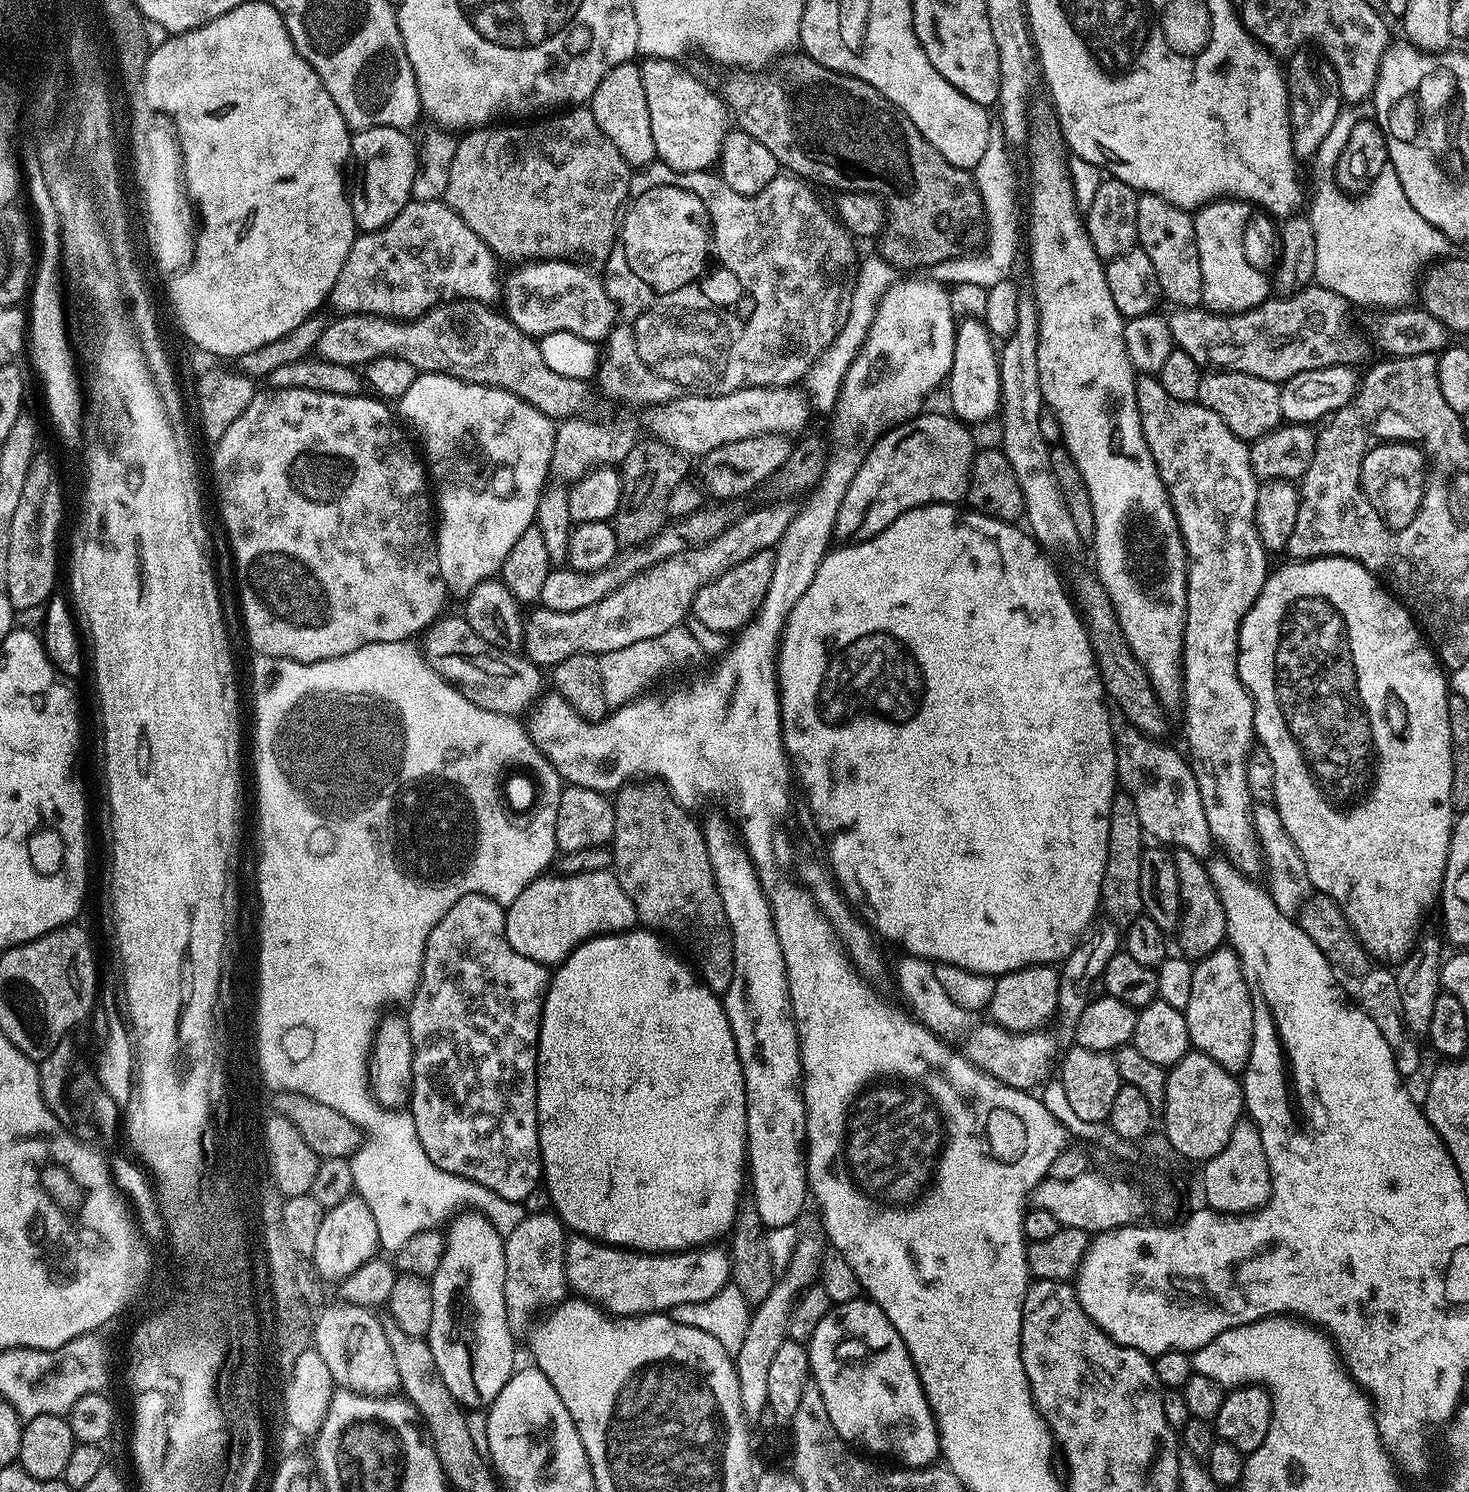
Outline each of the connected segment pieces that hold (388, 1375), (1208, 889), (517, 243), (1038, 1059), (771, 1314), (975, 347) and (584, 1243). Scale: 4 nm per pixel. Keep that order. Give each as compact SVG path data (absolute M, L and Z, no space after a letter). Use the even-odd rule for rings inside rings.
M329 1303L316 1317L316 1335L314 1337L314 1347L318 1354L322 1354L326 1367L330 1369L333 1385L339 1386L346 1392L356 1392L359 1396L388 1398L399 1393L401 1386L398 1378L398 1366L394 1363L394 1353L390 1350L390 1342L386 1342L386 1334L380 1325L381 1317L375 1311L359 1308L353 1304L335 1303Z
M1185 848L1175 849L1174 855L1180 887L1180 923L1176 925L1174 935L1180 943L1179 955L1192 962L1199 962L1214 954L1214 950L1218 950L1225 943L1228 934L1226 910L1222 910L1222 902L1212 885L1208 864Z
M576 106L571 110L564 110L559 114L549 116L552 116L549 120L540 120L537 124L526 125L525 128L481 126L461 135L456 141L454 163L450 166L450 183L446 185L443 201L460 215L462 222L466 222L466 226L470 226L470 230L474 230L474 234L478 234L478 238L482 238L488 249L501 261L513 260L513 265L516 266L523 265L525 262L541 260L566 260L569 262L597 260L597 262L603 262L607 260L618 239L618 213L625 207L626 201L629 199L630 165L626 162L626 158L622 158L622 154L618 154L618 146L614 146L614 142L610 142L610 138L606 138L606 134L602 134L598 122L594 122L591 107Z
M995 1022L980 1024L972 1033L967 1033L968 1041L962 1047L962 1054L978 1070L994 1077L998 1082L1014 1089L1029 1091L1035 1089L1046 1078L1044 1077L1050 1066L1054 1054L1053 1042L1041 1031L1034 1032L1007 1032Z
M819 1235L804 1236L792 1248L792 1257L788 1260L788 1269L781 1271L776 1278L776 1285L766 1294L761 1304L755 1305L751 1313L746 1338L742 1338L742 1350L734 1354L738 1390L742 1398L744 1419L749 1422L759 1421L762 1410L768 1407L766 1389L770 1383L770 1361L778 1346L788 1336L788 1323L792 1317L792 1306L800 1299L801 1292L817 1283L820 1274L820 1257L826 1251L826 1244ZM756 1312L756 1313L755 1313Z
M964 318L957 323L954 338L954 362L948 371L946 389L951 411L957 420L975 426L979 420L988 420L1000 411L1000 362L994 337L983 319Z
M572 1234L567 1237L564 1245L564 1270L569 1289L579 1299L596 1305L613 1317L651 1316L667 1313L682 1304L709 1300L730 1282L732 1262L729 1253L716 1247L720 1246L701 1246L690 1248L687 1252L653 1254L634 1252L631 1248L618 1248L615 1244L602 1244L588 1236Z

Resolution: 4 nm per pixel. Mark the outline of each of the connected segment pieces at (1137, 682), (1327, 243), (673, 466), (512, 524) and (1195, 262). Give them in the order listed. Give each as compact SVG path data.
M1088 570L1088 572L1077 574L1074 603L1092 643L1092 653L1096 656L1096 665L1100 671L1100 681L1104 684L1105 697L1115 707L1117 704L1124 711L1124 716L1128 719L1125 721L1133 727L1153 738L1163 737L1163 732L1168 728L1167 722L1164 721L1165 709L1156 696L1156 691L1152 689L1152 684L1148 681L1148 671L1130 650L1122 634L1118 614L1110 602L1110 594L1106 594L1106 586L1102 586L1095 571Z
M1343 115L1334 118L1334 126L1330 130L1330 134L1326 134L1326 138L1322 138L1322 146L1316 152L1314 163L1316 163L1316 197L1311 197L1310 208L1312 204L1312 212L1310 211L1310 219L1314 226L1314 270L1316 271L1315 283L1321 288L1329 288L1334 290L1334 294L1342 294L1348 299L1349 305L1356 304L1377 304L1383 310L1395 310L1411 305L1418 296L1418 281L1421 279L1422 273L1433 262L1439 261L1441 258L1449 255L1450 242L1440 233L1440 230L1434 227L1426 218L1422 218L1422 214L1418 214L1418 210L1414 210L1414 206L1410 206L1410 198L1406 198L1406 190L1402 190L1402 182L1398 182L1398 174L1389 166L1383 168L1376 177L1367 185L1368 188L1361 194L1357 200L1351 200L1342 189L1336 185L1336 176L1332 171L1337 171L1340 156L1344 152L1344 142L1346 139L1346 120Z
M658 439L636 440L630 454L618 465L620 473L620 501L610 523L616 531L616 542L620 546L647 544L669 523L668 503L674 486L685 483L689 457L683 452L666 446Z
M425 372L423 374L417 375L416 381L410 386L410 390L406 390L406 394L402 394L398 401L398 407L400 407L399 415L403 417L405 416L408 419L407 427L420 435L420 444L418 440L418 448L422 453L423 463L426 465L427 475L430 477L431 487L434 489L435 499L438 501L438 531L436 534L436 553L438 554L438 566L444 564L444 573L442 573L442 582L445 586L450 584L473 584L474 586L478 586L482 583L482 579L480 576L483 576L485 580L493 579L497 574L492 570L495 568L496 571L500 571L496 564L503 566L506 562L506 554L510 554L510 549L514 547L514 542L518 542L518 538L522 538L533 527L536 511L538 510L538 502L542 498L542 493L540 492L544 488L544 479L549 479L550 469L552 467L552 451L554 450L554 438L556 437L556 426L557 421L553 420L552 417L547 416L546 414L542 414L539 412L534 406L530 406L530 402L526 402L522 398L518 398L514 394L510 394L506 390L502 390L501 388L492 388L489 384L471 384L470 382L466 382L465 380L459 380L458 378L454 378L453 376L443 376L442 374L438 374L437 372Z
M1149 192L1138 195L1138 234L1136 242L1150 257L1154 274L1158 274L1160 295L1165 301L1176 304L1177 309L1195 308L1204 299L1202 262L1194 234L1194 216L1189 209L1179 208L1166 198Z

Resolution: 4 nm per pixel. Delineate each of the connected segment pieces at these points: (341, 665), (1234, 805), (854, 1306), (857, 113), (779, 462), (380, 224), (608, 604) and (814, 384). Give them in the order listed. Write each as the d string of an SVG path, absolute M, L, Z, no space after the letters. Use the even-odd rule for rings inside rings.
M399 640L398 642L374 642L362 646L358 650L354 650L345 656L338 658L330 658L322 660L319 664L303 664L297 660L279 660L273 656L262 660L259 655L251 657L252 664L252 704L256 707L254 717L259 721L259 731L254 735L256 742L256 808L260 811L260 840L258 839L258 859L256 862L256 884L255 891L258 893L258 900L264 904L264 953L263 953L263 995L261 996L261 1012L260 1012L260 1049L261 1060L264 1064L264 1072L267 1072L268 1080L271 1084L279 1085L292 1089L299 1089L301 1094L306 1094L307 1097L314 1098L315 1101L323 1102L325 1106L330 1106L330 1110L338 1110L338 1114L342 1114L346 1118L350 1118L352 1122L359 1125L362 1130L370 1136L361 1143L360 1148L351 1156L352 1169L354 1170L354 1192L355 1195L361 1196L366 1202L366 1206L370 1206L370 1214L374 1214L374 1226L378 1226L378 1238L380 1239L381 1249L395 1250L406 1246L406 1242L410 1242L410 1238L414 1238L414 1234L422 1234L439 1229L453 1215L456 1209L461 1206L471 1206L473 1209L484 1213L487 1220L494 1226L494 1230L498 1230L498 1234L502 1237L508 1236L514 1229L517 1228L518 1222L522 1222L526 1215L523 1203L519 1200L511 1200L510 1198L502 1198L502 1194L494 1194L494 1190L486 1190L486 1186L478 1186L478 1182L467 1180L464 1176L455 1176L449 1172L444 1172L438 1166L434 1166L434 1162L430 1162L430 1158L426 1154L426 1150L422 1150L422 1142L418 1142L415 1132L409 1130L399 1120L395 1111L380 1107L376 1103L376 1097L372 1095L370 1087L370 1057L372 1055L372 1045L377 1028L380 1027L382 1017L391 1004L407 1005L411 1001L412 996L416 993L417 986L420 985L420 971L422 970L422 962L424 961L424 947L426 946L426 938L430 938L430 930L434 930L434 926L438 926L438 922L442 922L442 914L446 914L446 910L450 910L450 906L454 906L454 902L458 902L458 898L466 898L466 894L482 894L486 898L490 898L495 904L507 906L514 902L514 898L518 898L518 894L522 894L522 890L526 890L526 886L530 886L530 882L534 882L539 876L545 875L549 871L550 865L557 859L558 849L556 847L556 823L558 822L558 802L560 801L560 793L562 791L562 781L558 770L554 770L554 766L536 746L532 739L529 738L527 729L521 724L521 721L514 716L499 716L490 710L482 710L482 706L474 706L474 702L470 702L470 698L466 698L461 694L454 694L454 706L452 708L424 708L424 706L408 706L412 702L422 702L416 700L416 676L430 674L424 670L428 664L424 659L421 651L414 644ZM508 760L517 760L522 764L530 764L532 768L536 768L536 776L540 776L540 784L544 784L544 797L539 799L538 803L529 810L528 813L508 813L505 807L502 806L502 801L498 796L496 785L496 772L500 769L500 764L508 764Z
M1152 374L1136 377L1136 401L1142 430L1150 452L1160 471L1168 494L1172 498L1172 508L1184 535L1184 545L1188 549L1188 607L1182 614L1184 633L1184 736L1188 739L1188 752L1192 773L1202 794L1202 806L1206 810L1206 822L1210 826L1215 841L1224 843L1223 852L1241 870L1259 869L1262 864L1260 844L1256 841L1252 826L1252 805L1250 790L1246 786L1246 766L1248 753L1254 746L1254 706L1248 687L1240 681L1236 657L1240 651L1240 623L1245 614L1254 606L1262 586L1268 581L1270 571L1269 553L1264 551L1256 529L1256 490L1258 481L1250 466L1249 445L1239 440L1222 422L1214 410L1205 404L1191 400L1170 398Z
M857 1298L833 1306L826 1318L818 1322L818 1330L814 1330L806 1347L811 1379L822 1394L822 1402L826 1402L826 1414L830 1414L834 1430L838 1430L848 1445L865 1453L881 1452L884 1456L893 1456L896 1459L893 1461L909 1468L931 1465L935 1461L932 1459L940 1456L936 1420L914 1370L914 1362L906 1350L906 1342L902 1342L890 1318L886 1318L884 1311L873 1300Z
M796 54L780 56L767 70L733 71L736 73L725 82L722 99L734 113L735 123L740 123L739 131L758 138L785 173L840 192L871 193L886 213L886 223L878 233L880 256L896 268L928 270L933 264L979 249L986 239L986 223L984 200L973 173L946 162L903 110L881 96L870 82L830 70L809 56L792 55Z
M767 432L754 438L742 438L738 442L730 442L726 446L718 446L718 450L709 452L703 457L700 470L704 474L704 482L708 492L717 496L717 501L736 500L747 492L752 492L763 480L768 480L779 473L780 468L790 458L794 444L787 435L778 432Z
M390 126L362 128L352 136L350 156L354 164L356 160L357 166L360 167L360 181L357 182L356 189L351 189L350 199L356 227L360 232L376 232L379 228L384 228L390 222L394 222L394 218L398 218L398 214L412 199L417 145L408 136L411 135L405 129L391 128Z
M784 503L788 504L756 508L746 513L741 520L740 517L733 519L727 530L718 534L718 538L650 566L642 574L630 578L630 582L618 586L618 590L606 594L606 598L593 599L592 604L581 603L572 612L566 612L560 606L533 607L524 623L527 659L537 666L554 666L562 662L562 658L570 658L570 654L601 654L619 650L634 642L655 638L671 627L683 625L686 620L684 615L687 617L691 613L694 598L702 586L714 582L726 574L726 570L738 566L738 562L746 562L746 558L767 548L775 549L780 543L782 534L786 534L786 526L790 526L797 510L795 503Z
M861 271L856 278L856 288L852 292L850 310L843 313L840 321L840 329L836 332L836 337L826 346L826 350L820 354L818 359L810 365L808 372L802 381L802 392L808 402L808 407L813 413L831 413L836 406L836 399L840 393L840 384L846 376L846 370L850 368L850 362L854 360L861 345L864 344L866 334L872 325L872 314L876 307L877 297L873 294L879 293L882 283L876 276Z

